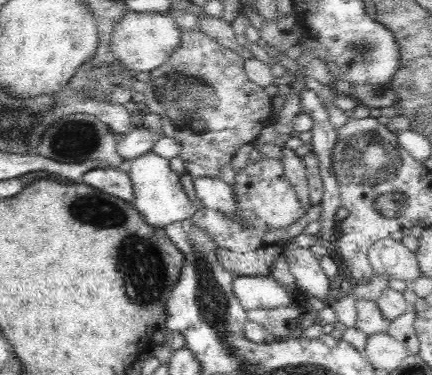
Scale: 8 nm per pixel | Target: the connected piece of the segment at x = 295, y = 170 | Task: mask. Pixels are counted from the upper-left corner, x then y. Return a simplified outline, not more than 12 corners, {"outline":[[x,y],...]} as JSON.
{"outline":[[283,147],[281,162],[299,203],[312,208],[303,158]]}

